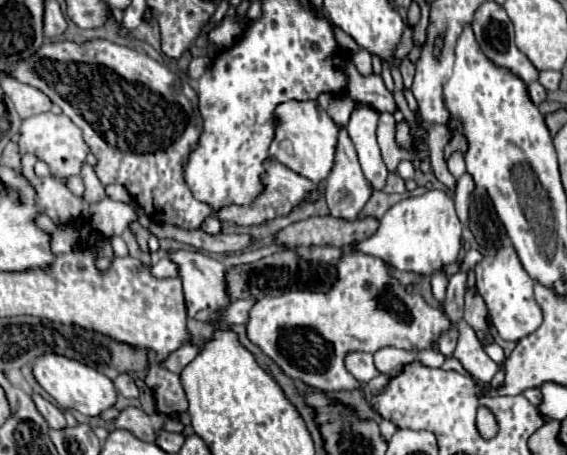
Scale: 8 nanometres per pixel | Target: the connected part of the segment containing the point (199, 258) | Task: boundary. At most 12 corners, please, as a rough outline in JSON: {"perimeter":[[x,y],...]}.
{"perimeter":[[169,250],[191,318],[231,302],[225,266],[191,250]]}

